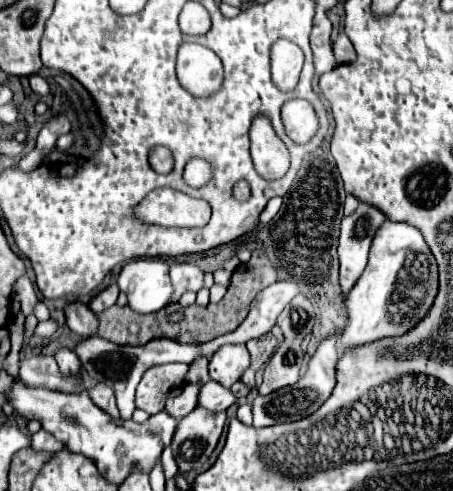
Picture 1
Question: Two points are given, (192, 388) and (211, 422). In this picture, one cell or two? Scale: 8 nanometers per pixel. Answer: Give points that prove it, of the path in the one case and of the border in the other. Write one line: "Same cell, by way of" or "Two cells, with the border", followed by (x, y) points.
Two cells, with the border (177, 420), (182, 419), (182, 417), (185, 417), (186, 415), (189, 415), (198, 406)

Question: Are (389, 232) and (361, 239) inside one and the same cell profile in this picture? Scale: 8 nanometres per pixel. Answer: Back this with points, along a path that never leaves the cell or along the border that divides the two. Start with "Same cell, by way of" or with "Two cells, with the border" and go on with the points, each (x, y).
Two cells, with the border (347, 294), (354, 288), (354, 285), (367, 267), (372, 241), (378, 229), (387, 220)

